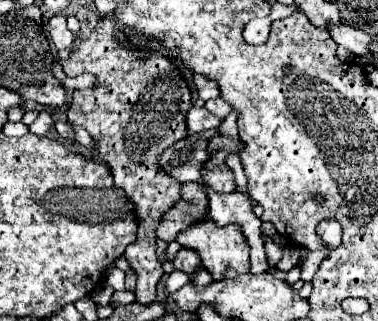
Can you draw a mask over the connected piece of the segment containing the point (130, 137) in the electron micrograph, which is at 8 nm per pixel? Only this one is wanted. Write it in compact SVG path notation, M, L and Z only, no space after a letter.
M102 16L98 20L98 26L86 38L78 48L72 50L68 60L62 60L62 68L68 76L78 76L82 72L92 72L98 78L98 86L94 90L76 90L72 104L68 108L68 122L72 124L82 124L92 140L96 142L96 154L110 166L114 184L116 188L124 190L130 202L134 204L134 214L136 214L136 226L138 226L138 238L134 244L130 244L124 252L126 260L138 274L136 282L136 300L142 304L150 304L156 300L156 284L162 278L162 266L156 258L156 226L160 216L180 198L180 184L166 176L160 166L158 166L158 154L172 146L174 142L186 138L186 122L184 116L192 106L190 98L190 88L184 82L182 72L162 54L144 54L144 60L138 60L130 50L126 50L120 40L124 32L118 30L114 20L110 16Z

